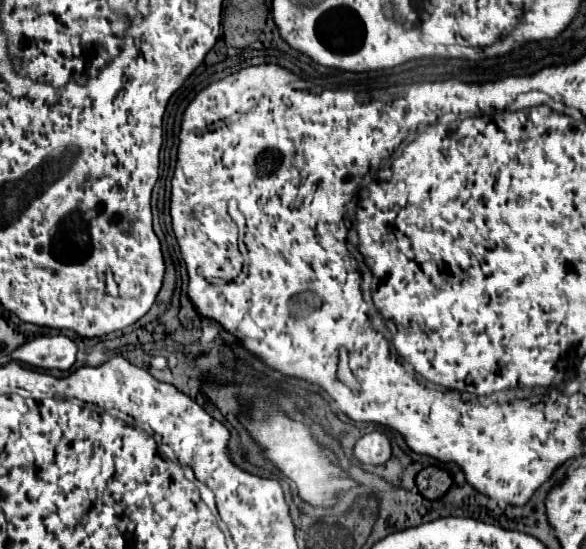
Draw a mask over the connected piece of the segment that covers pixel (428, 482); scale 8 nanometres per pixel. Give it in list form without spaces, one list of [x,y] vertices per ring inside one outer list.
[[[426,467],[416,475],[416,487],[422,497],[438,499],[442,497],[452,485],[450,475],[440,467]]]

